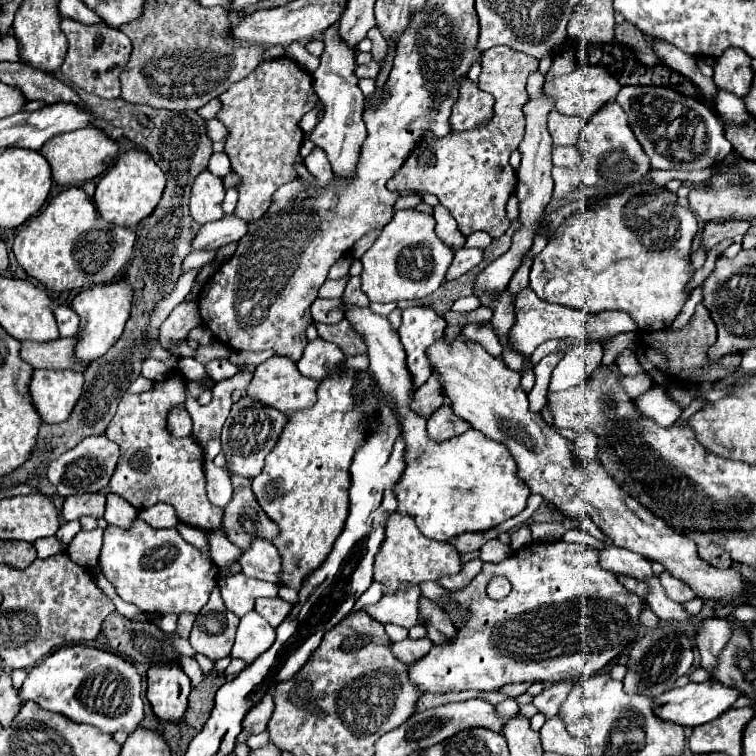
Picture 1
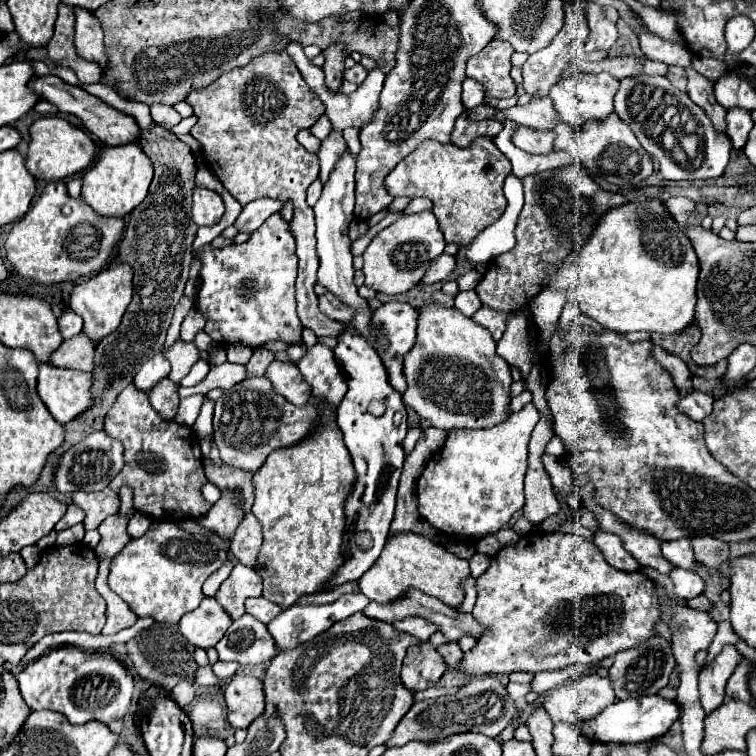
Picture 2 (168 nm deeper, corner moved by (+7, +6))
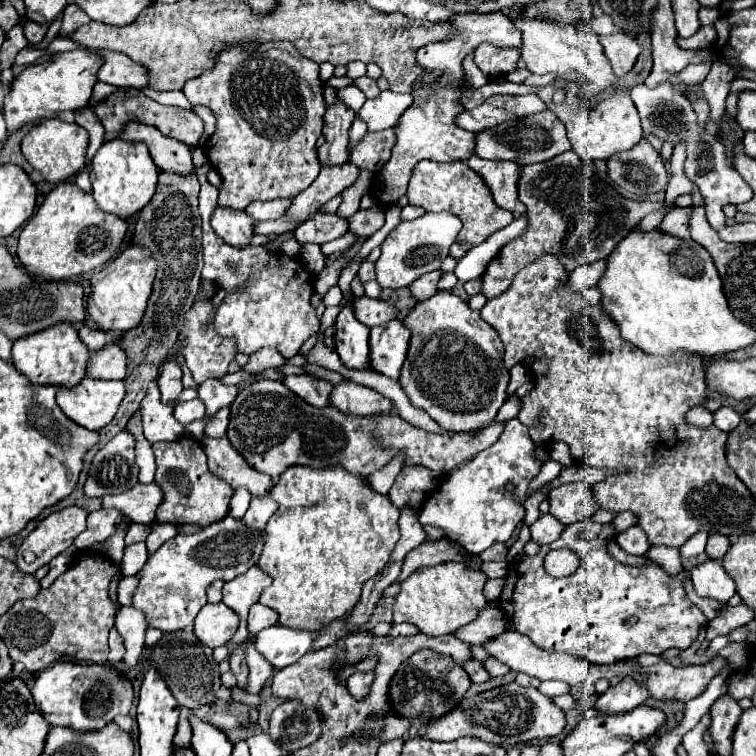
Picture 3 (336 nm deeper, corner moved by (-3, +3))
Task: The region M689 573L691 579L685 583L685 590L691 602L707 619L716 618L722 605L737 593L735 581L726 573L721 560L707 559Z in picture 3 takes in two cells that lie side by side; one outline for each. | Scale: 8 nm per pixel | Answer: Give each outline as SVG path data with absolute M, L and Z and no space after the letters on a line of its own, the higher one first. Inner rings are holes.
M707 559L694 566L689 573L693 588L699 596L714 599L723 605L737 593L736 583L726 573L721 560Z
M690 580L685 583L685 590L687 595L690 597L691 602L693 602L693 604L696 604L696 606L702 610L707 619L711 620L718 616L722 607L720 602L696 594L692 581Z

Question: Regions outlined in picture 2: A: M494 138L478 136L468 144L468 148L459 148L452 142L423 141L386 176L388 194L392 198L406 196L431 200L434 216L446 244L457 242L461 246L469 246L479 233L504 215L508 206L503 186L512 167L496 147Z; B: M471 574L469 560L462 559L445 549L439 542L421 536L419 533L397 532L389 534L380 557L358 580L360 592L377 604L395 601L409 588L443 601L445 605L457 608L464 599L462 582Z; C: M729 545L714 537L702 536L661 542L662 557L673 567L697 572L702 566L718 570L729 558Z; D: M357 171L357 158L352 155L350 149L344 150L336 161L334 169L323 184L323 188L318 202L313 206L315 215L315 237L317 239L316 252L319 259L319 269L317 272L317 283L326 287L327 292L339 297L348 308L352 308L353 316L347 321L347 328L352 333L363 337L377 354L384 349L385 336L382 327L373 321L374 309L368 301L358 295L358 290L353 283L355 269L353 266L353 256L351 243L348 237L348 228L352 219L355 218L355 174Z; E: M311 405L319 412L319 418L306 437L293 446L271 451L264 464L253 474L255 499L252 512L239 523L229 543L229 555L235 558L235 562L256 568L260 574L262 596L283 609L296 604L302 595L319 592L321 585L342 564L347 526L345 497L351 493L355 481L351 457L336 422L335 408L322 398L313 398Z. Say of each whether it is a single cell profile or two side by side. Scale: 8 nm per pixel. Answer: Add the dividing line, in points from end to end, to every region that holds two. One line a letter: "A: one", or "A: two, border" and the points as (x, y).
A: one
B: one
C: two, border (691, 540), (690, 543), (694, 557), (703, 565)
D: one
E: two, border (251, 513), (259, 523), (263, 538), (259, 554), (256, 558), (256, 568)

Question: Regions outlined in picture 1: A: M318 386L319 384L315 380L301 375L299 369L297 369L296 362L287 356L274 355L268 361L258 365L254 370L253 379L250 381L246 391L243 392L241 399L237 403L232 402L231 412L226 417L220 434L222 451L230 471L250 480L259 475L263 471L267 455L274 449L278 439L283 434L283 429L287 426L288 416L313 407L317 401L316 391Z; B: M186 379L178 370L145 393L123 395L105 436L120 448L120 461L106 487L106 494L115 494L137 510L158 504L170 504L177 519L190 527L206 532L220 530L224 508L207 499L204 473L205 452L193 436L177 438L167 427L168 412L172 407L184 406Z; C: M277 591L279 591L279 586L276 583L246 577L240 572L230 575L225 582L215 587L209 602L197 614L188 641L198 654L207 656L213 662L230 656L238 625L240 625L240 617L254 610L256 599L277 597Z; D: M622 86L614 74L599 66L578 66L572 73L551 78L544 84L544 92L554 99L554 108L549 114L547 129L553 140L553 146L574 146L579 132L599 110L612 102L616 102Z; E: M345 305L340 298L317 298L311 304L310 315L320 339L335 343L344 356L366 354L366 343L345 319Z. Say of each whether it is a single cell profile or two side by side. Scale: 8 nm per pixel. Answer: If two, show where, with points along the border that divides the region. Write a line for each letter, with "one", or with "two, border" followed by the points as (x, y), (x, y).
A: two, border (244, 392), (269, 406), (281, 410), (287, 416)
B: one
C: two, border (220, 585), (219, 594), (222, 602), (239, 618)
D: two, border (554, 108), (564, 114), (575, 115), (586, 121)
E: two, border (344, 318), (335, 323), (315, 322)

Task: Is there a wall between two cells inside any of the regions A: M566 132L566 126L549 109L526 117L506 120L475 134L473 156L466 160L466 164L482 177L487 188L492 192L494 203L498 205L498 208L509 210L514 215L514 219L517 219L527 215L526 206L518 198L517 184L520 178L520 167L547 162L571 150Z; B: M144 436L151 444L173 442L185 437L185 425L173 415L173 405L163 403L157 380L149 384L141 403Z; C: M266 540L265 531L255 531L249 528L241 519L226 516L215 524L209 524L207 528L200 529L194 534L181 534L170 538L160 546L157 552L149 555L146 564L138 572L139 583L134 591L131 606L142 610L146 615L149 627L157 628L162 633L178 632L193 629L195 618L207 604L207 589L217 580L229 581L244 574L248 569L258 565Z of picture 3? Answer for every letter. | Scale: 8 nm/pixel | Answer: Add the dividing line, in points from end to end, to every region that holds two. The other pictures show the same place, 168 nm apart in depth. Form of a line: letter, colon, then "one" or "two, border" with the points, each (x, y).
A: two, border (473, 155), (476, 154), (485, 159), (492, 160), (509, 160), (521, 166)
B: one
C: one

